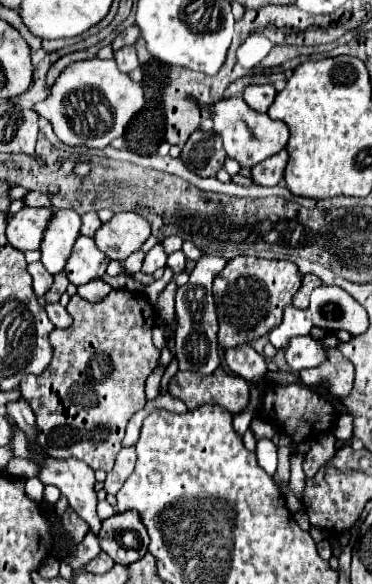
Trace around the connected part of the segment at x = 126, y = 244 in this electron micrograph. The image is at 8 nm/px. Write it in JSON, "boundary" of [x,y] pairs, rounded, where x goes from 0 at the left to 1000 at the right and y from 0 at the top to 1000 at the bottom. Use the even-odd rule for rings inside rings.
{"boundary":[[[315,363],[293,380],[277,380],[250,404],[261,425],[298,445],[336,445],[368,432],[401,408],[406,387],[363,363]]]}

